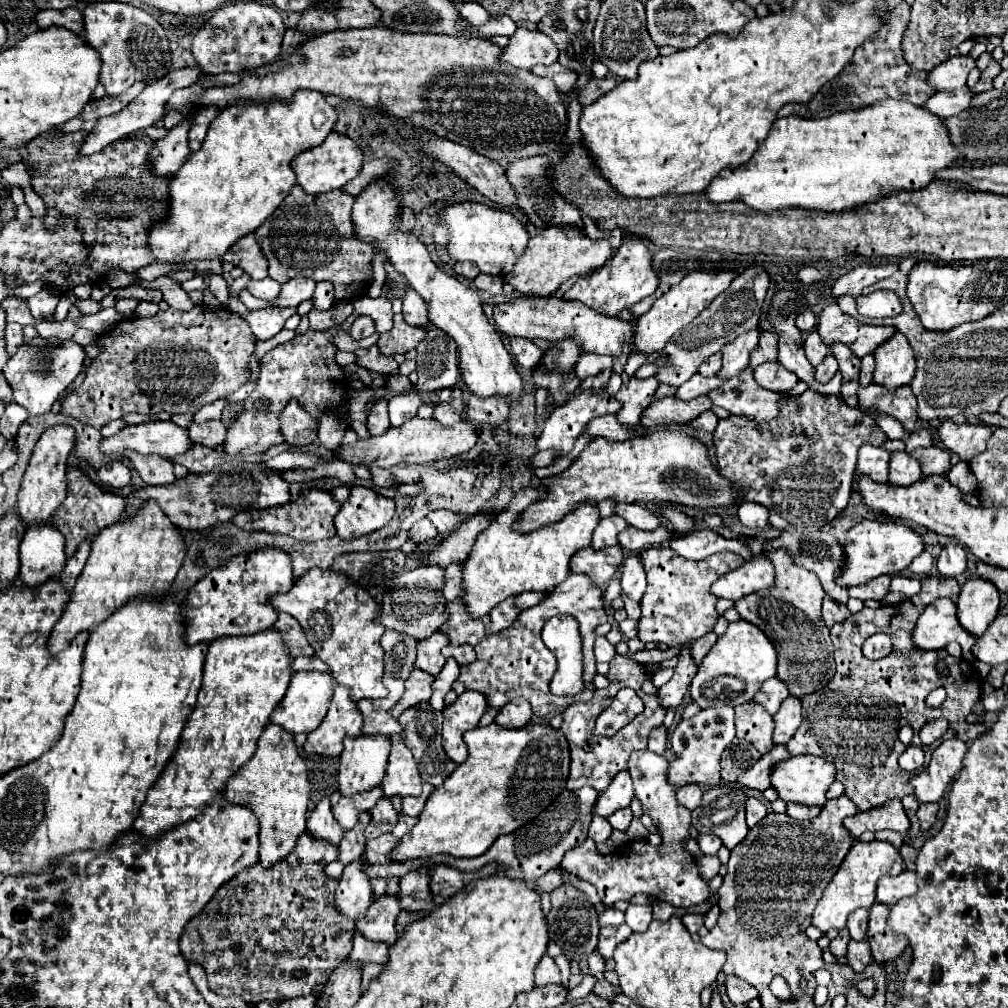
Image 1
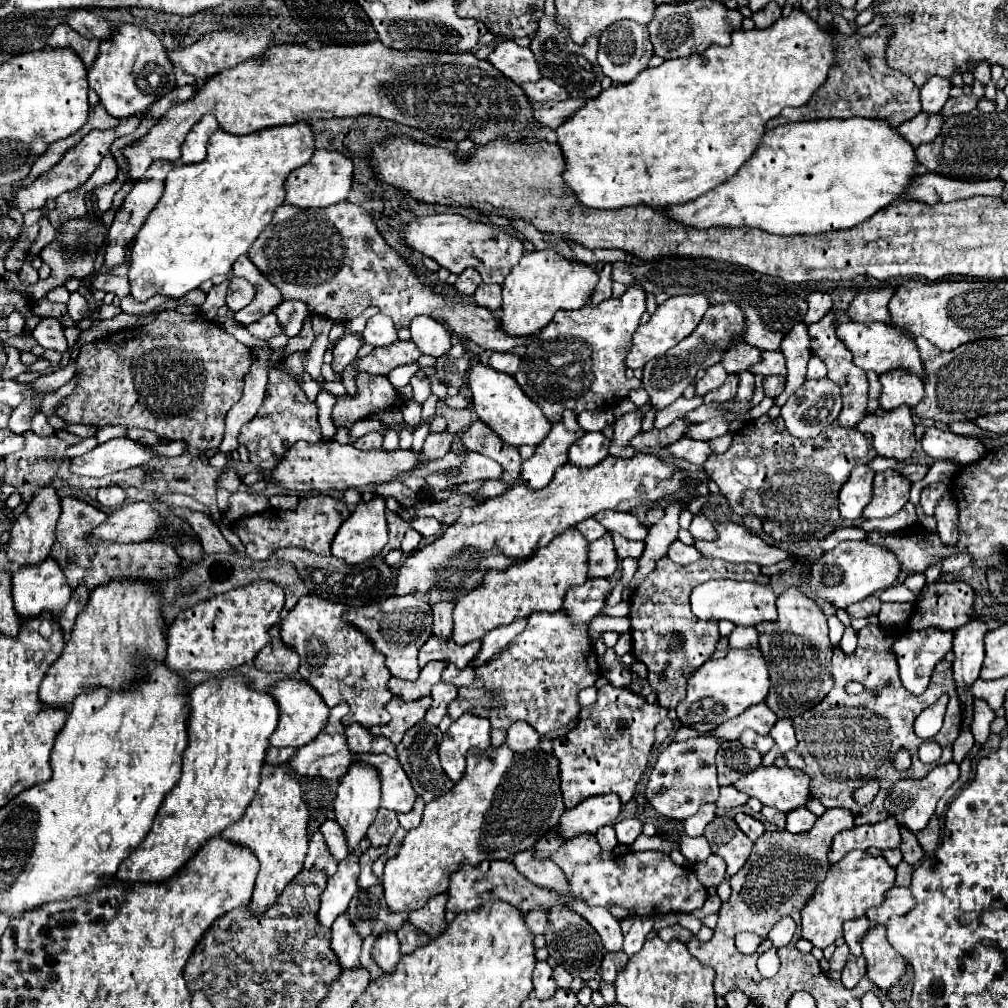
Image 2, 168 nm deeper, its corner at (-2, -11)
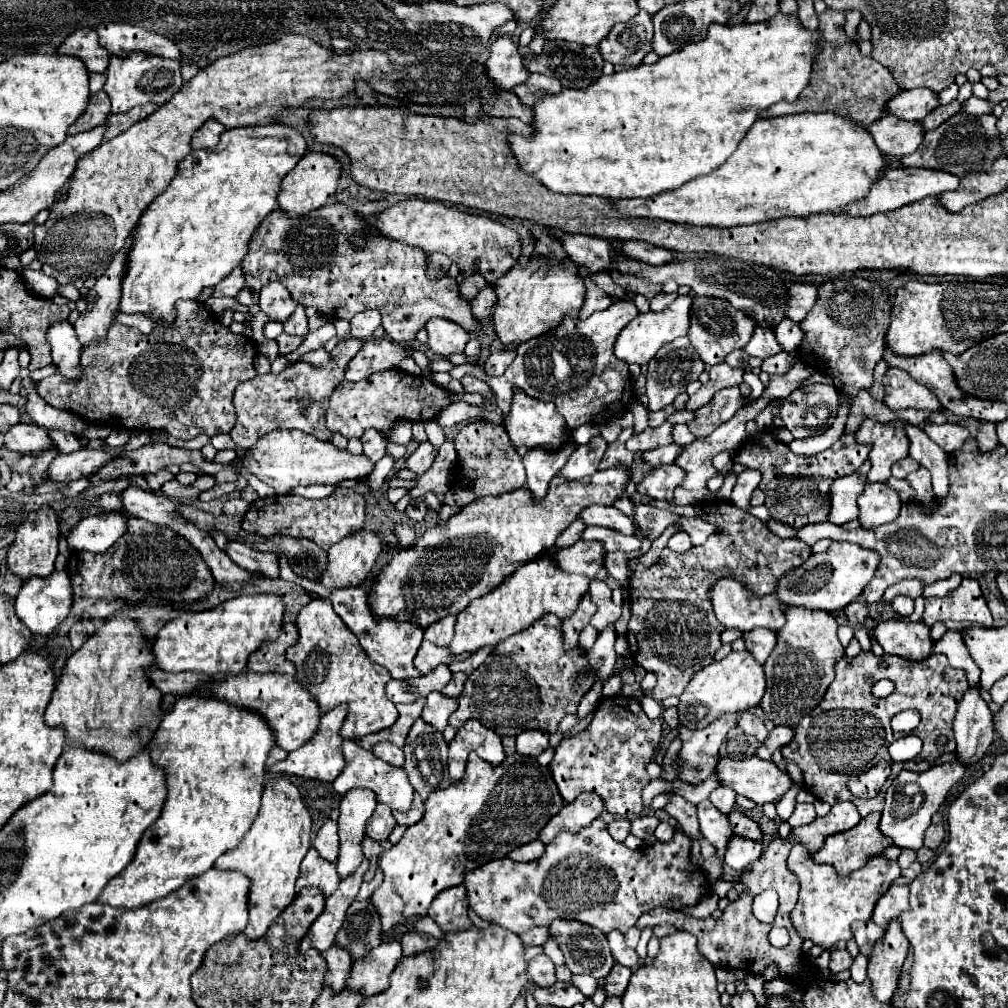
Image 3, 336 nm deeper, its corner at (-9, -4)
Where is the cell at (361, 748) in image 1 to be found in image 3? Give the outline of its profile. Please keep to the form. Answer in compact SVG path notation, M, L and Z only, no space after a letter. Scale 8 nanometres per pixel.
M349 789L341 799L341 815L339 815L339 839L341 853L337 859L339 877L353 873L363 859L363 837L367 835L367 823L377 807L377 795L371 789Z

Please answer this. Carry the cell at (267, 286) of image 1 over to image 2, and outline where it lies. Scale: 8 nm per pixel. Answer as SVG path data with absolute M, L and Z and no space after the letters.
M232 278L228 284L228 294L226 294L226 306L232 312L242 310L244 306L248 306L254 298L254 286L248 280L242 278Z

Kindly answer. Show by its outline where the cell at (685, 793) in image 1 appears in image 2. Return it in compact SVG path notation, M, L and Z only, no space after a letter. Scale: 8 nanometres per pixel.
M704 804L694 816L684 820L684 832L688 836L704 836L706 824L710 824L710 820L714 820L714 816L716 816L716 806Z

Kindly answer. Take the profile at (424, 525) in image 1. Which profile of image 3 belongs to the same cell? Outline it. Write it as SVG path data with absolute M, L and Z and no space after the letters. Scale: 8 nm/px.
M395 525L395 535L397 535L399 543L401 543L405 549L411 547L411 545L415 543L415 539L417 539L413 527L409 527L409 525Z

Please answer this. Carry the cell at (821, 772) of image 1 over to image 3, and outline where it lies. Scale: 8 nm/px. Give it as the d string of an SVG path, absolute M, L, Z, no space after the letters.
M759 757L743 761L719 759L717 773L721 785L753 799L757 805L775 803L775 799L781 799L793 787L793 779L785 769L779 769L773 761L763 761Z

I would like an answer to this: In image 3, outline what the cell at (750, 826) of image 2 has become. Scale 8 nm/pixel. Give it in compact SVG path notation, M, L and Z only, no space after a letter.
M731 811L729 813L729 821L733 825L733 833L735 835L741 835L741 837L747 837L747 839L753 839L753 841L761 841L763 839L761 827L751 817L747 817L745 813Z

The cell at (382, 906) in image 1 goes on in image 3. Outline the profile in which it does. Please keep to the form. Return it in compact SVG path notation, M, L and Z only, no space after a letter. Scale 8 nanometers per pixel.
M383 941L379 947L373 947L365 957L359 957L353 963L353 973L349 977L347 989L361 989L365 997L385 991L389 987L389 977L401 957L399 941Z

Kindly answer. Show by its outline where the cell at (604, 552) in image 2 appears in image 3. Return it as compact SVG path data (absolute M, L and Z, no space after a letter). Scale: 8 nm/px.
M577 541L571 547L559 549L557 563L569 573L587 573L587 577L595 579L605 567L605 549L601 541Z

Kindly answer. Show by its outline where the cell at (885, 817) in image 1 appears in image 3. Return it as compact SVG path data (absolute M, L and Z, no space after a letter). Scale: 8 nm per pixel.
M871 813L853 829L827 837L819 853L811 855L813 861L833 865L841 875L861 869L869 855L879 855L885 847L893 845L893 841L879 831L879 821L881 813Z

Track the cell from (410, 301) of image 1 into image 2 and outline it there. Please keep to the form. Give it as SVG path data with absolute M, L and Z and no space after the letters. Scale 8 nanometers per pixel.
M418 316L410 324L412 340L422 354L442 356L452 348L452 334L438 320L430 316Z

